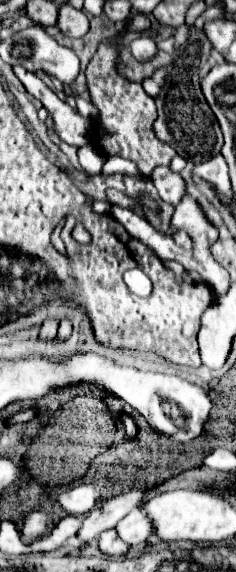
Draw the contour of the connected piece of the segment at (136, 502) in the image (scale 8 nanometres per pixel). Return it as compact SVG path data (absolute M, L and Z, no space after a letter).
M132 490L128 494L110 498L102 508L92 510L80 528L80 542L88 544L94 538L98 538L100 532L114 528L132 508L142 506L142 498L144 498L144 490Z

